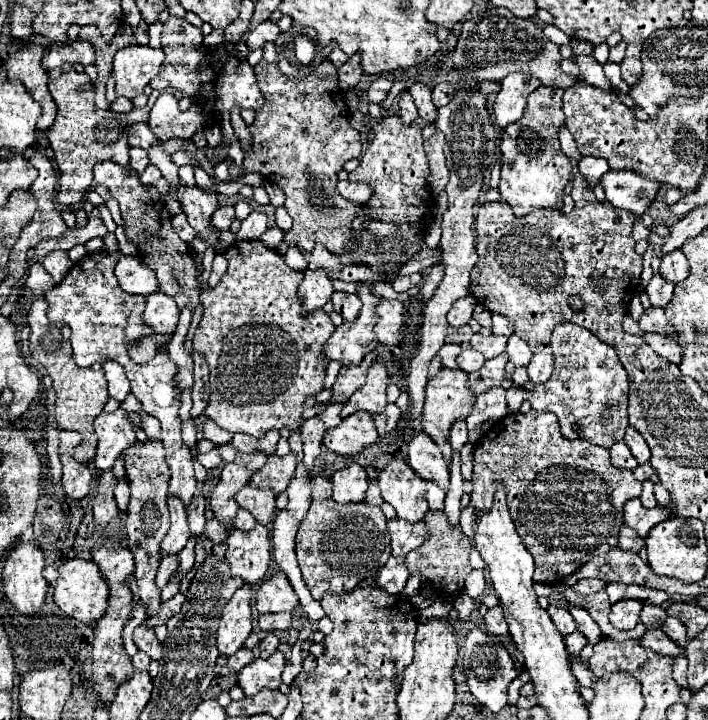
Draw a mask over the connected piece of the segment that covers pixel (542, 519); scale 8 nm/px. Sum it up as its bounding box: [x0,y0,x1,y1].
[473,413,641,583]

